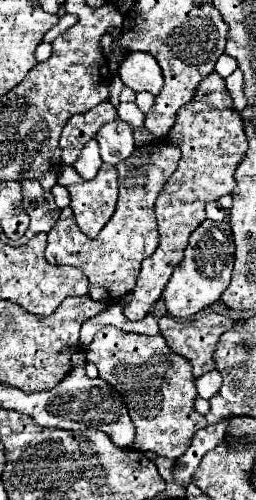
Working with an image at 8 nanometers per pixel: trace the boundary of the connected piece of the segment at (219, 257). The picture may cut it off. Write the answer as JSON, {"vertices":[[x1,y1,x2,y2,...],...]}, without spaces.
{"vertices":[[227,220,201,222,201,226,189,238,185,258,175,266,167,286,163,288,163,300,167,304,169,314,179,318,191,318,195,312,217,302,221,292,227,288,231,280,233,262,235,262,235,244,229,222]]}

